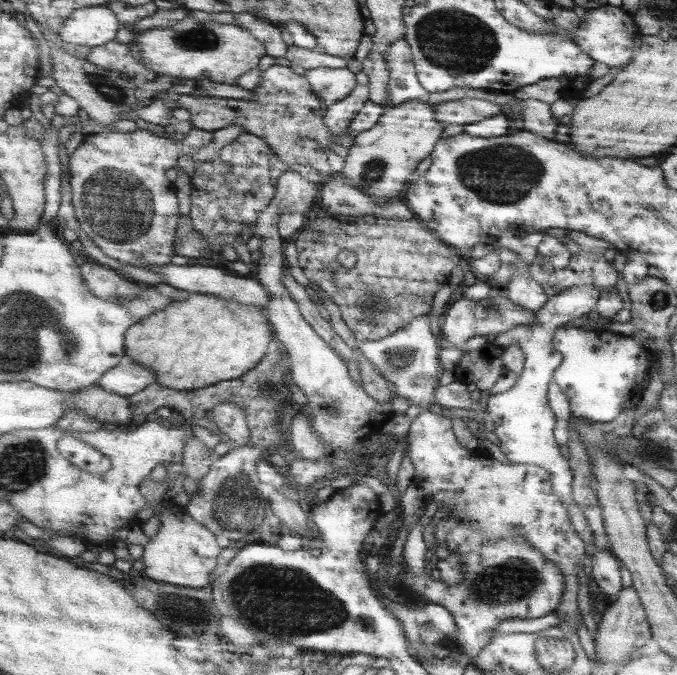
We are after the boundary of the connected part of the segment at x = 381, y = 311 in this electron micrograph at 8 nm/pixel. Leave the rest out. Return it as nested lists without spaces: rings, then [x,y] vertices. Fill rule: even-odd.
[[[324,216],[315,224],[306,224],[295,237],[295,252],[309,282],[319,286],[337,303],[344,324],[357,341],[388,337],[405,327],[412,318],[425,315],[430,310],[434,292],[448,282],[449,273],[461,259],[454,249],[441,242],[416,218],[395,220],[375,216]],[[319,234],[323,237],[321,242],[316,241]],[[341,250],[355,254],[355,268],[346,269],[339,265],[337,254]]]

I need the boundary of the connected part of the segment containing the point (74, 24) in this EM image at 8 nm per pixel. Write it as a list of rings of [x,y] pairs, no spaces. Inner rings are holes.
[[[105,5],[83,7],[76,10],[67,20],[59,32],[59,37],[65,47],[72,47],[74,44],[88,46],[90,48],[103,46],[116,39],[117,33],[123,23],[118,14]]]

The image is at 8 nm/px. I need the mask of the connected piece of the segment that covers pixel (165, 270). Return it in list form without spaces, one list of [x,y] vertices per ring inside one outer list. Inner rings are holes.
[[[167,265],[149,268],[151,271],[159,273],[165,280],[166,284],[173,286],[175,289],[188,290],[191,293],[201,293],[206,295],[217,295],[218,297],[234,300],[241,304],[255,305],[267,308],[270,301],[270,292],[263,286],[259,279],[252,275],[241,276],[228,274],[227,271],[214,266],[202,265]]]

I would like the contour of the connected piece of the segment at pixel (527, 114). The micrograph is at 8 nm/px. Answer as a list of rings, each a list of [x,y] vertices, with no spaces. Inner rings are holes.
[[[525,99],[522,104],[520,126],[523,130],[554,141],[555,129],[559,123],[551,116],[549,105],[533,99]]]

